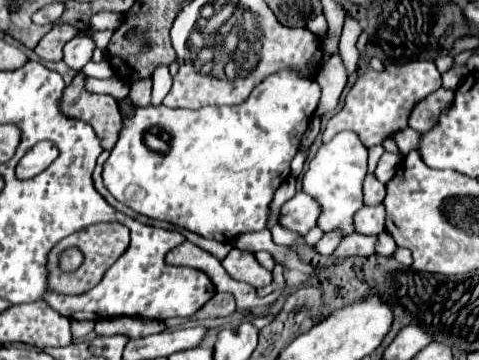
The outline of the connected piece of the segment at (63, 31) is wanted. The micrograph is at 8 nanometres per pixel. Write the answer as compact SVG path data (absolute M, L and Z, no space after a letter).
M57 23L35 47L35 53L45 61L61 61L63 45L75 37L75 29L69 24Z

